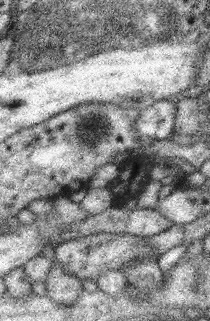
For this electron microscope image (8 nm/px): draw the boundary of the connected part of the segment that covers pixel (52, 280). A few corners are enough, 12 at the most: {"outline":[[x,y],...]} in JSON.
{"outline":[[55,261],[46,280],[47,295],[74,305],[82,280]]}

